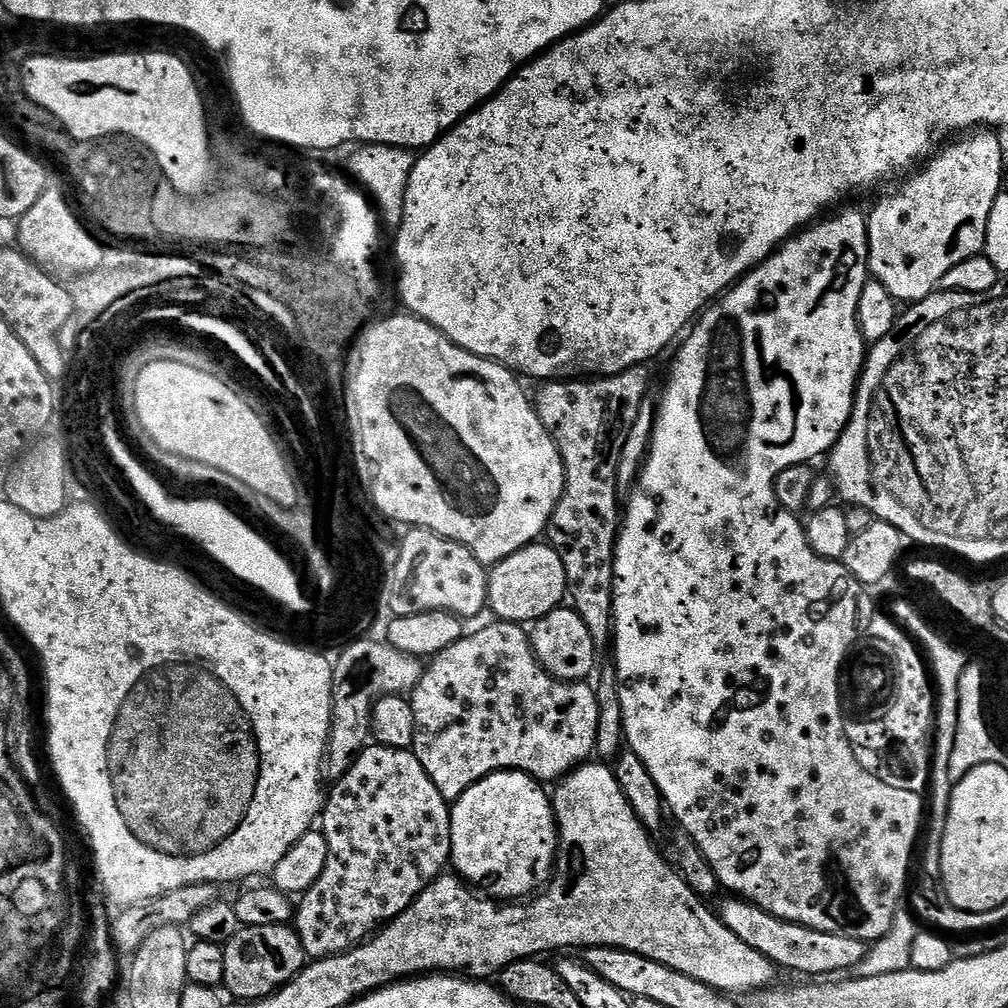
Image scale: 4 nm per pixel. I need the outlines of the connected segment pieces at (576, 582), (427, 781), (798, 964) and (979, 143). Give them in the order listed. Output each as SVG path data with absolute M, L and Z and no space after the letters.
M647 367L631 368L625 372L619 372L617 376L601 376L599 378L565 378L562 380L553 380L544 382L539 385L540 388L534 392L534 407L542 426L549 434L552 435L552 441L558 446L558 454L564 463L564 493L550 518L546 529L547 543L552 545L552 549L562 558L562 566L566 566L566 578L568 579L568 596L570 597L571 607L586 622L587 628L590 629L590 638L594 638L594 646L598 650L604 648L611 649L614 644L614 625L612 623L612 607L614 606L614 558L616 557L616 537L620 535L622 527L622 495L621 489L616 482L618 474L618 462L622 458L622 446L626 446L626 438L630 434L630 429L634 426L634 418L638 418L638 410L646 402L644 396L648 392L648 371Z
M383 746L365 748L358 758L358 762L354 762L354 766L350 766L348 773L331 785L330 791L326 796L326 803L322 813L322 831L324 837L328 839L326 870L322 870L322 878L318 878L318 882L314 882L314 886L310 886L310 890L299 897L298 907L294 912L294 927L296 933L300 936L305 957L312 960L321 960L327 956L337 956L343 952L350 951L351 948L356 948L364 943L372 933L379 932L384 925L390 923L394 918L398 918L398 914L402 914L402 910L406 910L420 897L422 890L426 890L426 886L430 886L438 877L445 875L452 858L451 821L452 814L449 801L444 800L442 794L438 794L438 786L434 786L430 774L426 774L426 770L422 766L422 762L418 762L415 752Z
M730 896L727 899L718 908L723 923L742 942L758 950L779 969L808 974L810 978L824 978L826 974L855 969L869 950L869 945L863 940L788 923L740 897Z
M976 130L963 138L953 139L952 145L949 143L941 147L919 171L905 179L909 180L901 188L896 188L889 196L882 197L873 206L872 212L870 211L868 216L870 276L871 279L882 282L897 302L926 299L940 288L942 278L946 278L946 273L954 270L958 262L966 262L966 258L974 258L983 253L990 210L994 210L994 202L1005 187L1004 148L1000 145L999 138L992 132L995 131Z

